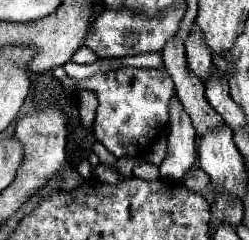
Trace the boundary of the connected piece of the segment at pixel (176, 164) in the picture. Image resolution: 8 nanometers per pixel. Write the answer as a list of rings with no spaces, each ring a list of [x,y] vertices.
[[[178,98],[170,100],[170,136],[168,154],[160,164],[160,176],[166,180],[182,180],[196,162],[194,126]]]

